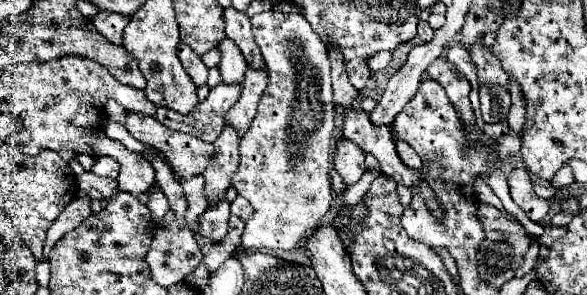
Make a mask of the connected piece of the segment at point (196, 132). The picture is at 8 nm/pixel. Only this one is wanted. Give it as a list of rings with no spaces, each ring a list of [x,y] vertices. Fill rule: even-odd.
[[[219,83],[210,90],[205,103],[199,103],[191,115],[181,115],[165,107],[155,111],[155,119],[159,119],[167,129],[189,133],[193,137],[213,143],[223,130],[225,113],[237,103],[239,95],[239,83]]]

